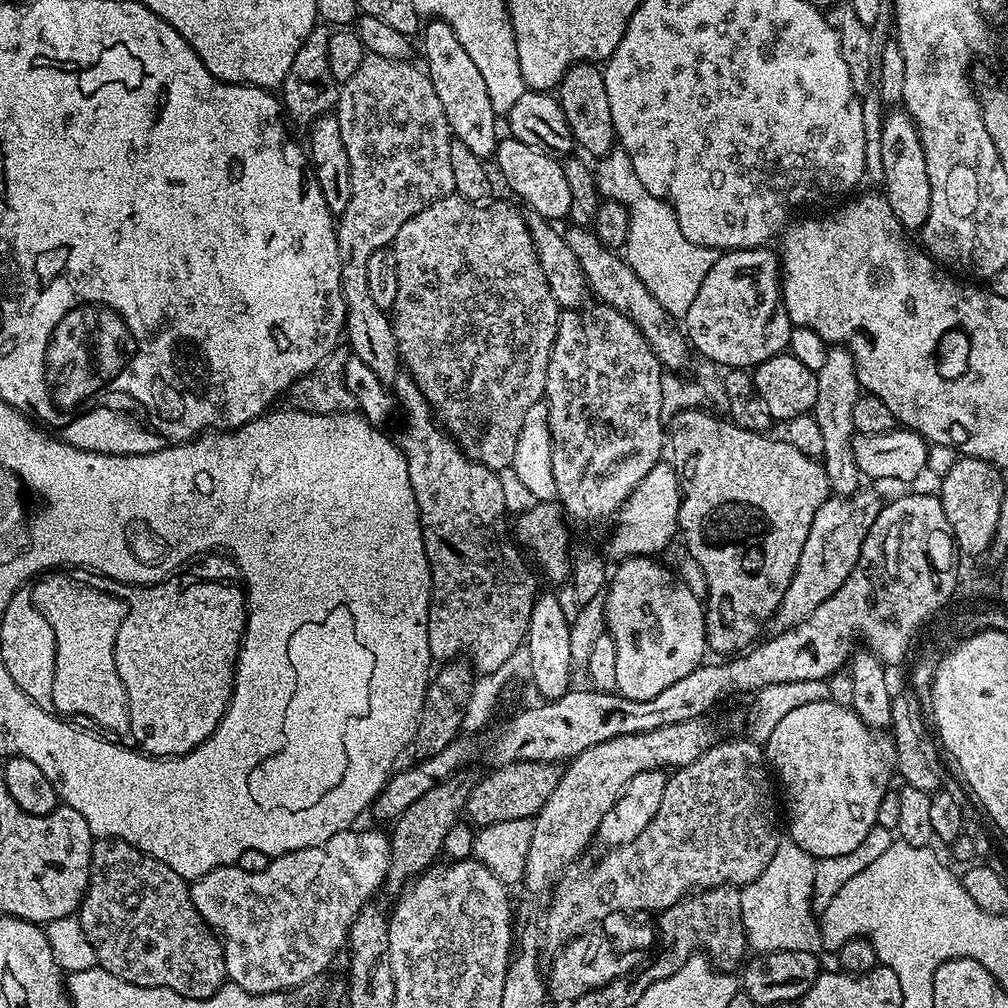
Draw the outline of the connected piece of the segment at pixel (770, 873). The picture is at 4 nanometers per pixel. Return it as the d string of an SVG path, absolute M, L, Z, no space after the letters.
M790 838L781 839L774 858L754 882L740 888L742 922L753 953L821 951L820 925L812 911L812 891L816 881L817 857L811 856Z

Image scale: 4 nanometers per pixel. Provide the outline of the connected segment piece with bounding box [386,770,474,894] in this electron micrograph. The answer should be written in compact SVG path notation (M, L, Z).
M468 770L461 771L452 775L449 780L443 780L441 784L434 786L434 790L426 790L426 794L418 798L418 802L411 804L396 817L391 825L392 832L390 831L392 849L386 881L387 891L392 891L392 894L399 893L421 872L437 863L444 850L446 834L450 834L450 826L454 826L461 819L473 785L474 777L472 778Z

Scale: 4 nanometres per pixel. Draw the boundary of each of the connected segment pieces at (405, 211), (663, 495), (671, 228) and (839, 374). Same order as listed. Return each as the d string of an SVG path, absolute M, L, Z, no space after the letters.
M369 54L364 55L362 58L362 66L358 66L357 72L354 73L354 78L350 78L345 82L345 84L340 85L340 96L336 100L336 106L334 109L334 115L336 121L338 122L338 130L342 134L342 143L346 145L346 158L350 158L350 202L346 205L346 210L338 218L338 223L336 225L336 237L338 238L338 258L340 259L340 289L342 290L342 298L344 299L344 336L346 337L346 344L348 344L352 349L350 349L351 355L362 358L362 362L366 362L366 366L370 366L370 370L374 372L380 379L381 383L385 386L392 386L396 383L396 375L402 370L402 361L399 352L396 351L396 339L394 338L394 330L392 329L392 321L390 319L389 313L385 309L380 308L375 304L374 298L370 295L370 285L366 279L366 262L370 262L370 254L374 254L374 250L379 248L389 247L395 241L398 230L402 230L402 226L410 219L411 216L418 215L422 210L426 210L426 206L430 206L436 200L440 200L443 196L451 196L454 192L454 173L450 171L450 142L454 139L451 130L448 129L448 123L446 122L446 114L442 114L442 102L438 102L438 93L434 90L432 85L432 80L428 77L427 71L423 67L417 66L415 68L412 62L408 60L391 60L390 58L384 58L380 56L372 56Z
M658 463L650 470L650 474L646 474L646 478L642 478L642 482L638 482L636 489L620 507L618 519L615 521L616 529L612 532L612 541L608 548L616 558L655 557L673 543L678 532L679 519L680 481L676 479L671 463Z
M623 150L613 151L599 164L596 184L600 187L601 197L625 204L632 219L626 245L628 265L638 278L642 278L642 286L662 302L662 310L674 318L683 318L690 310L690 302L694 302L698 295L706 274L710 274L710 266L714 266L717 249L698 246L682 234L682 226L678 226L678 218L667 200L650 194L646 186L638 182L638 174L634 174L634 166Z
M834 346L825 351L823 364L816 377L818 393L812 415L822 433L823 454L820 461L826 470L829 489L838 496L851 496L862 483L860 471L854 462L852 444L852 437L856 434L853 426L854 403L862 394L857 380L856 364L846 348Z

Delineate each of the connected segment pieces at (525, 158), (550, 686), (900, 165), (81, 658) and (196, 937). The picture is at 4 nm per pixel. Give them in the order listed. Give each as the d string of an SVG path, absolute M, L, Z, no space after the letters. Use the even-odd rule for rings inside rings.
M505 138L497 143L494 163L500 167L500 176L508 183L509 190L518 199L525 200L535 215L549 222L560 222L556 220L571 210L572 184L557 157L542 154L534 146L526 146L526 142Z
M541 591L534 602L534 610L530 610L530 626L526 637L526 652L528 648L528 672L532 675L532 684L536 692L544 700L562 698L572 687L572 667L574 661L570 654L570 612L564 609L564 604L552 592Z
M892 110L885 115L881 146L885 170L882 195L890 202L894 218L898 218L904 229L919 230L924 227L930 214L930 174L926 170L922 138L918 134L915 122L912 121L911 114L903 110Z
M60 574L45 575L30 588L38 610L54 630L54 709L68 718L85 716L97 724L97 729L105 728L100 730L108 734L127 733L130 710L126 686L122 686L122 678L118 678L118 666L114 662L114 642L128 613L128 605L121 597L119 600L97 586L78 582L71 575L56 575Z
M97 839L90 854L90 878L78 919L90 946L94 946L97 965L134 986L174 990L186 998L209 1000L228 980L224 945L219 936L198 914L192 901L189 881L184 880L166 862L130 846L125 840Z

